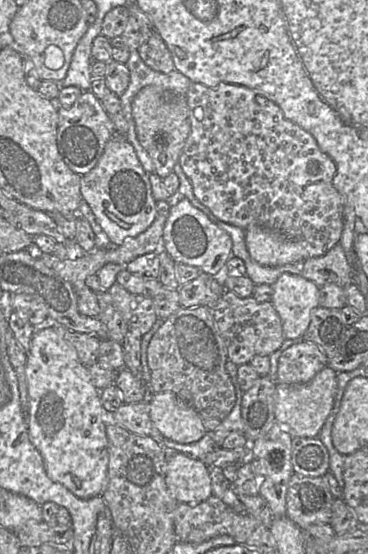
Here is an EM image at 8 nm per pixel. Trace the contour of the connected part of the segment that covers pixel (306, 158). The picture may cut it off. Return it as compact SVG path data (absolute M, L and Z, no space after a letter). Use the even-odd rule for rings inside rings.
M192 82L186 93L186 101L189 108L190 135L180 154L179 164L185 175L189 178L195 196L218 219L244 230L248 226L259 226L268 229L286 240L301 244L308 258L322 256L332 247L340 244L344 229L344 206L342 196L335 187L336 165L319 148L316 140L310 133L287 119L276 103L242 85L220 83L217 86L205 86Z

